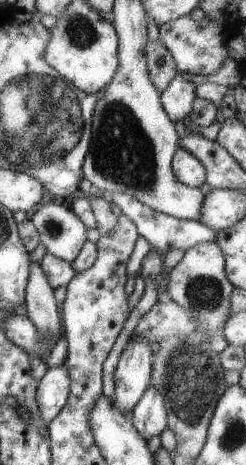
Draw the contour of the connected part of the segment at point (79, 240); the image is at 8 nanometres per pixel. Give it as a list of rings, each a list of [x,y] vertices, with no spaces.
[[[52,200],[44,203],[35,212],[28,214],[28,218],[37,230],[39,241],[44,246],[45,251],[68,263],[78,255],[86,241],[87,227],[74,215],[74,212],[65,202],[57,203],[56,200]]]

